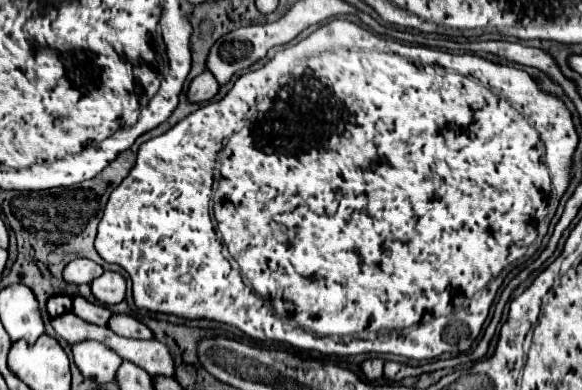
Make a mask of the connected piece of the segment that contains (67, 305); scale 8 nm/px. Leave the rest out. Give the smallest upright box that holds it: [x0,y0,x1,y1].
[47,293,71,317]

